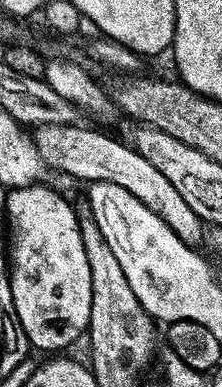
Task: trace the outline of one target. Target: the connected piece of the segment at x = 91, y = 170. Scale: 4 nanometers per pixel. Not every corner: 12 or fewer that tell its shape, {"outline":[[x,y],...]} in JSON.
{"outline":[[36,128],[46,164],[139,197],[183,242],[203,221],[151,161],[101,131]]}

